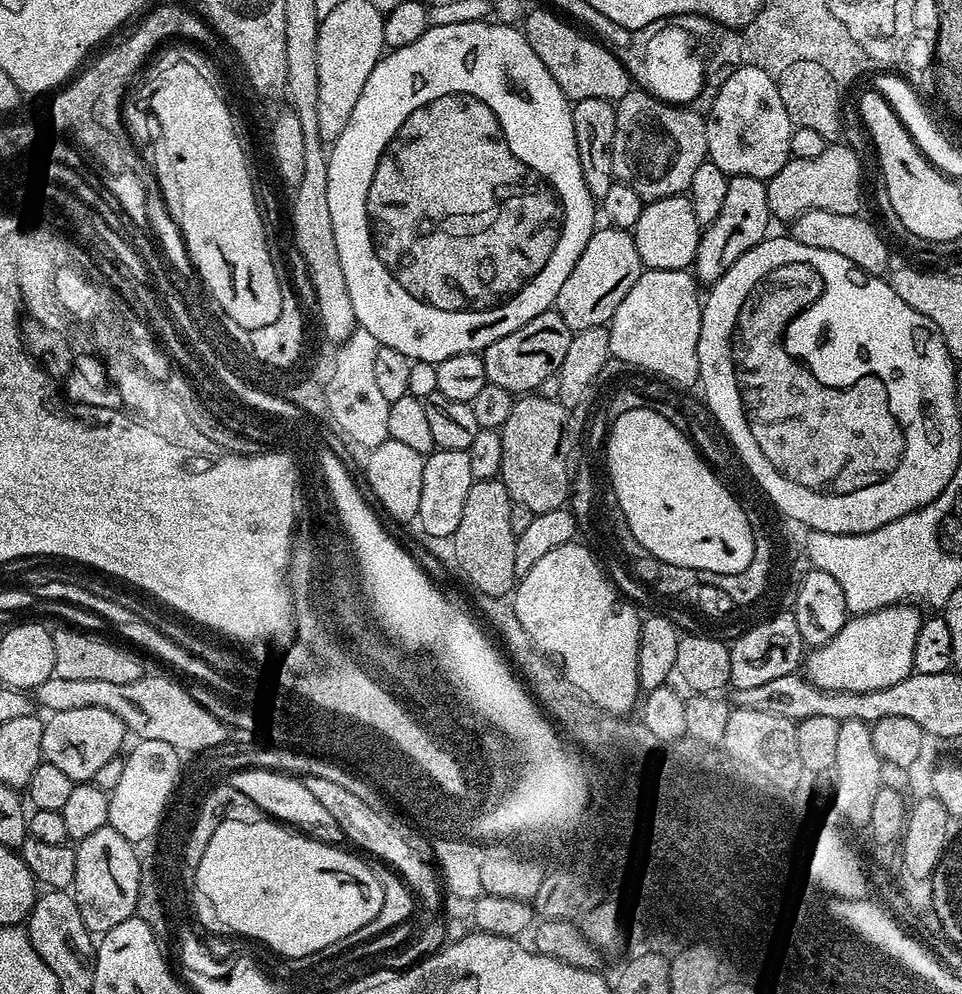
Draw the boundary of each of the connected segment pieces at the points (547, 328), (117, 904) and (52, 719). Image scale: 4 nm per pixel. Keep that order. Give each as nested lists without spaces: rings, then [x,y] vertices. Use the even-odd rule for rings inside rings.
[[[555,310],[538,314],[538,318],[530,318],[526,326],[510,330],[506,338],[498,338],[498,342],[490,342],[490,346],[484,348],[482,355],[489,384],[502,386],[502,390],[513,394],[535,393],[542,382],[553,379],[560,371],[572,336],[572,329],[562,322]]]
[[[107,827],[94,830],[75,845],[76,861],[71,894],[78,902],[82,922],[93,934],[109,932],[118,922],[126,922],[136,911],[139,890],[139,864],[135,856],[135,843],[122,838],[118,830]]]
[[[85,706],[82,710],[53,712],[44,720],[41,757],[47,763],[58,766],[74,782],[88,782],[96,777],[106,762],[121,755],[126,729],[118,714],[102,710],[98,706]]]

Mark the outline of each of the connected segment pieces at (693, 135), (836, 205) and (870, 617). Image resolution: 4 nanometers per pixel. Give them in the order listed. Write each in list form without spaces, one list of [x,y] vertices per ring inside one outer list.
[[[629,90],[615,105],[615,109],[617,126],[612,144],[615,179],[626,186],[634,186],[635,193],[645,202],[687,193],[698,166],[708,160],[705,117],[701,113],[699,116],[691,112],[691,107],[668,104],[643,90]]]
[[[832,142],[824,147],[822,154],[817,154],[814,158],[798,158],[797,160],[789,158],[774,174],[767,180],[766,198],[769,202],[771,219],[785,220],[791,222],[797,220],[802,214],[810,210],[826,210],[830,214],[846,214],[847,216],[857,215],[861,211],[860,203],[864,200],[864,168],[862,159],[852,147],[844,142]]]
[[[895,604],[882,610],[867,612],[861,616],[853,615],[830,638],[830,642],[813,648],[803,657],[802,672],[809,683],[827,692],[874,692],[886,686],[894,686],[894,682],[902,682],[902,678],[911,676],[914,669],[914,642],[918,642],[918,630],[922,623],[921,609],[907,604]]]

